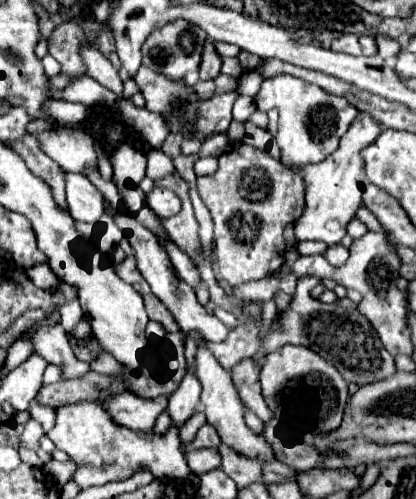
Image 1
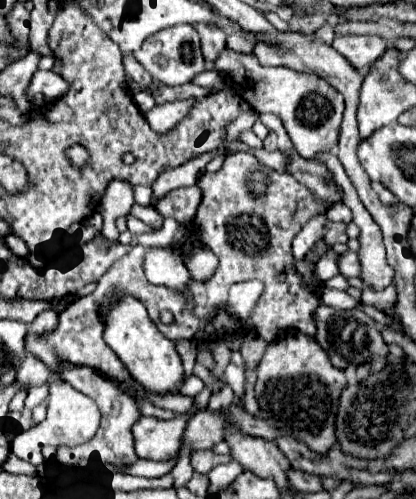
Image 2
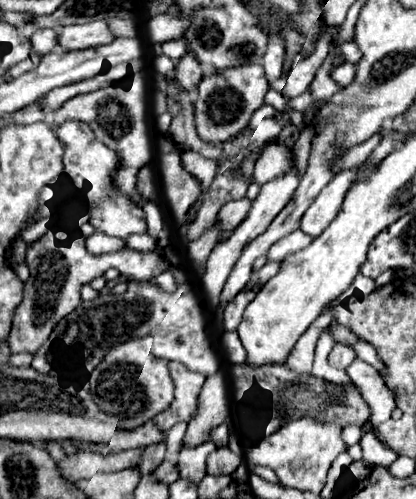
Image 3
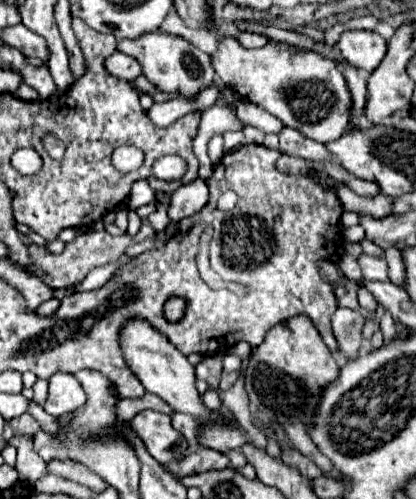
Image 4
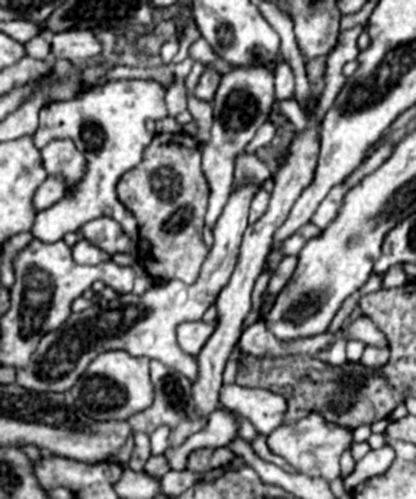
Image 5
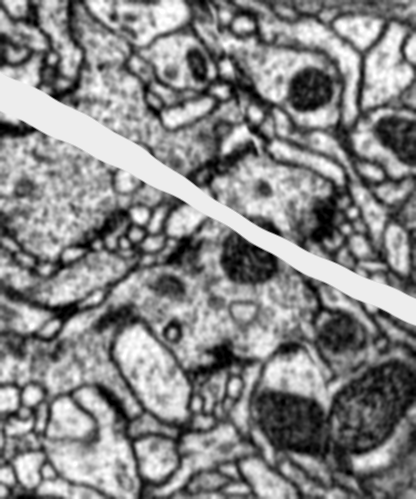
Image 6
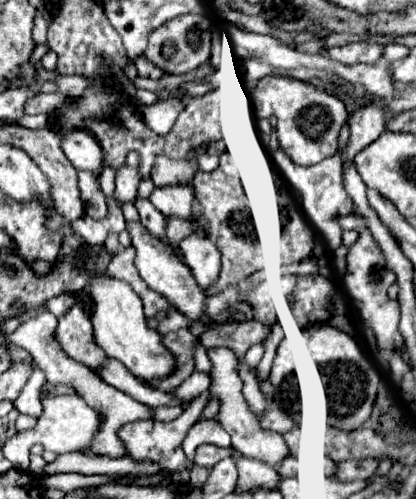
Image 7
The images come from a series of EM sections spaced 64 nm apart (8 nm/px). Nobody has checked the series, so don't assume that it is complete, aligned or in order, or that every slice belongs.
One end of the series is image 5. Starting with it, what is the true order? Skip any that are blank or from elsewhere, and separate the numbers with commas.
5, 3, 1, 7, 2, 6, 4

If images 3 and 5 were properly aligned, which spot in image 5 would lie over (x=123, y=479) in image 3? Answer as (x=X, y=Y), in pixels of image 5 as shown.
(x=107, y=476)

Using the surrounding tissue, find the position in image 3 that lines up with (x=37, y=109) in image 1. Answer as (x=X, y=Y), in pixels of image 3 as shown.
(x=365, y=118)

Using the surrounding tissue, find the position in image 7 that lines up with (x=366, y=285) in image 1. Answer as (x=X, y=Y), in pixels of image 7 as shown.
(x=361, y=293)

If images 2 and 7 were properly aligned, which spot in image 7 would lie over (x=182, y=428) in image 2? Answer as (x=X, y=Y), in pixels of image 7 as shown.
(x=186, y=423)

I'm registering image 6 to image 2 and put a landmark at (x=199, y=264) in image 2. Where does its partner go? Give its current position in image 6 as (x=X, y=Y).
(x=201, y=282)

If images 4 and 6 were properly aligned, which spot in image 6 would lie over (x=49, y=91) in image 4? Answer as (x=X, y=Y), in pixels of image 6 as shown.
(x=60, y=88)

